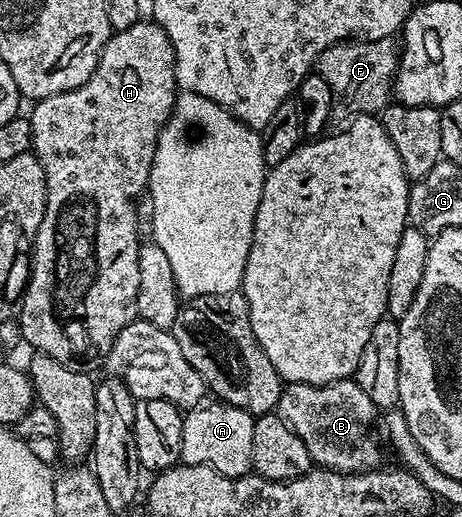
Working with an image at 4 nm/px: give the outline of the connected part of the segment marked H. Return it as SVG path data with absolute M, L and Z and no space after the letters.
M141 21L130 25L130 29L122 29L115 32L108 38L108 44L102 49L98 65L90 77L78 89L58 93L54 97L35 100L30 120L32 123L32 148L31 150L38 157L38 161L44 167L46 173L46 213L42 217L42 225L36 234L36 246L32 253L32 265L28 277L28 286L24 288L24 298L20 304L18 324L20 323L20 335L33 348L33 352L54 357L54 361L62 361L71 364L72 355L68 352L68 335L64 332L64 323L71 319L77 319L84 326L84 331L88 334L88 339L92 342L94 350L100 357L107 356L108 350L114 345L118 333L126 329L138 318L136 306L138 305L138 249L142 242L140 236L140 219L136 216L136 199L148 186L150 169L154 161L154 149L160 136L160 130L172 116L172 110L176 104L178 94L178 84L176 82L176 58L174 49L170 45L170 37L155 21Z

